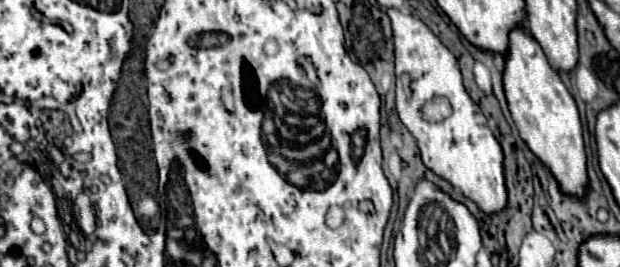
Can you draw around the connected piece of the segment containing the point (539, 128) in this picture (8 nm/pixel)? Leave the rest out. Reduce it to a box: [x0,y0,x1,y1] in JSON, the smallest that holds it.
[503,29,589,199]

